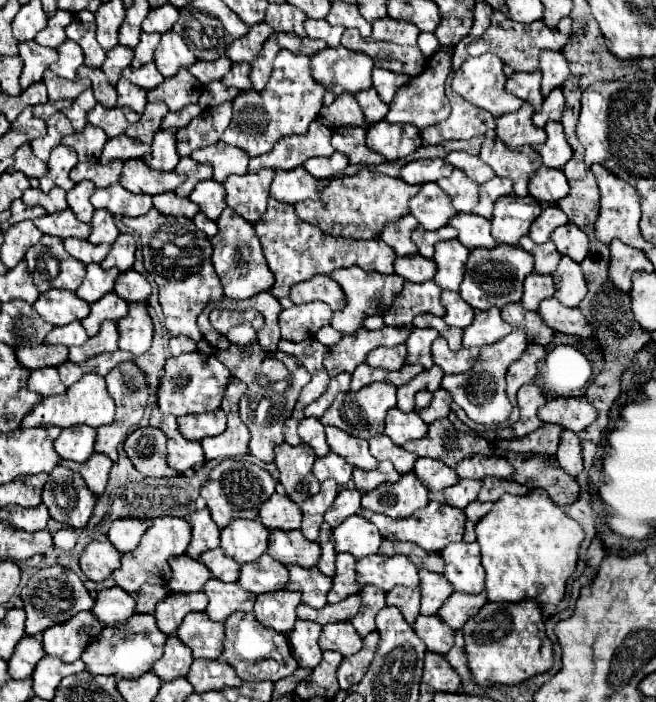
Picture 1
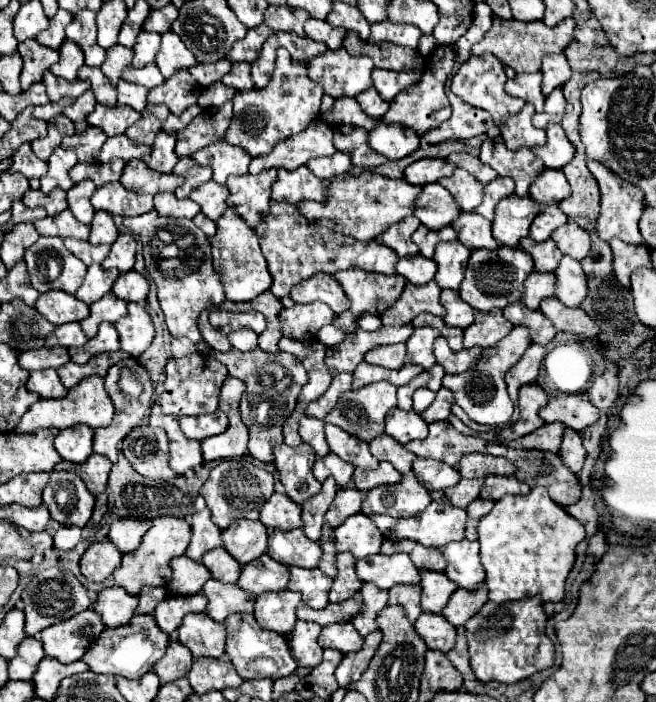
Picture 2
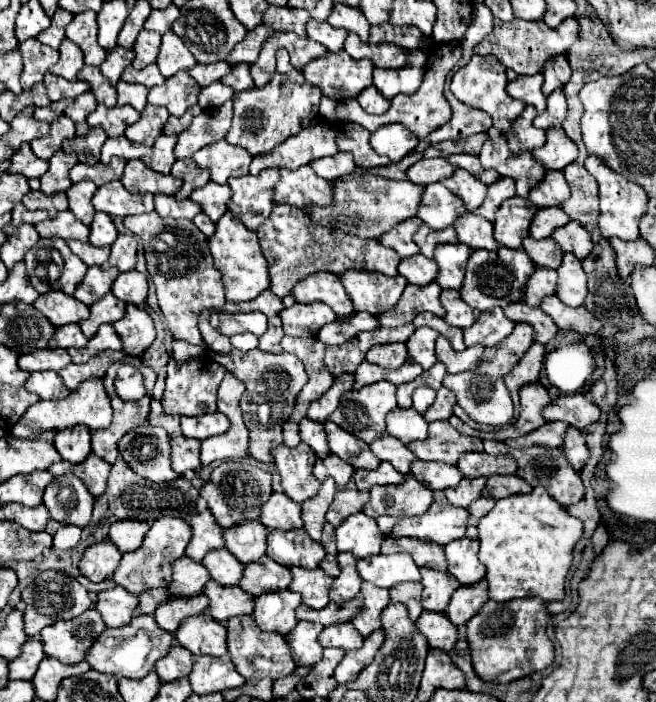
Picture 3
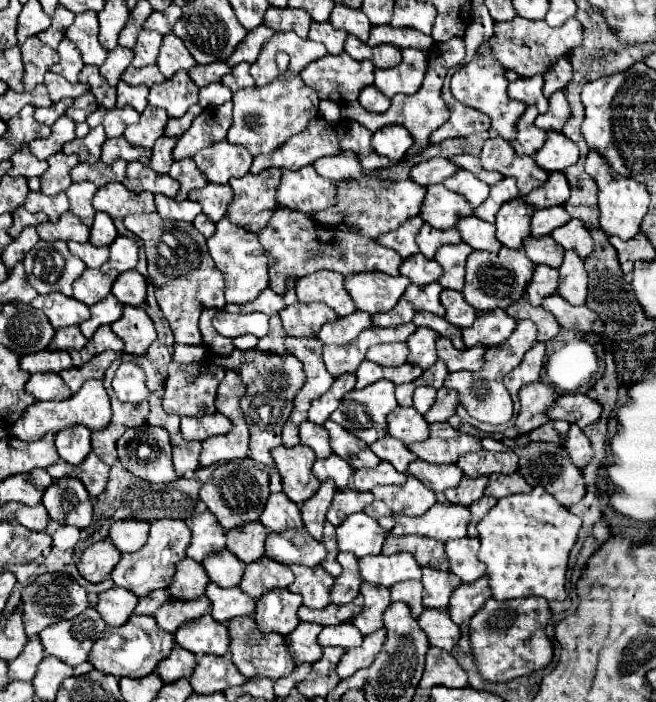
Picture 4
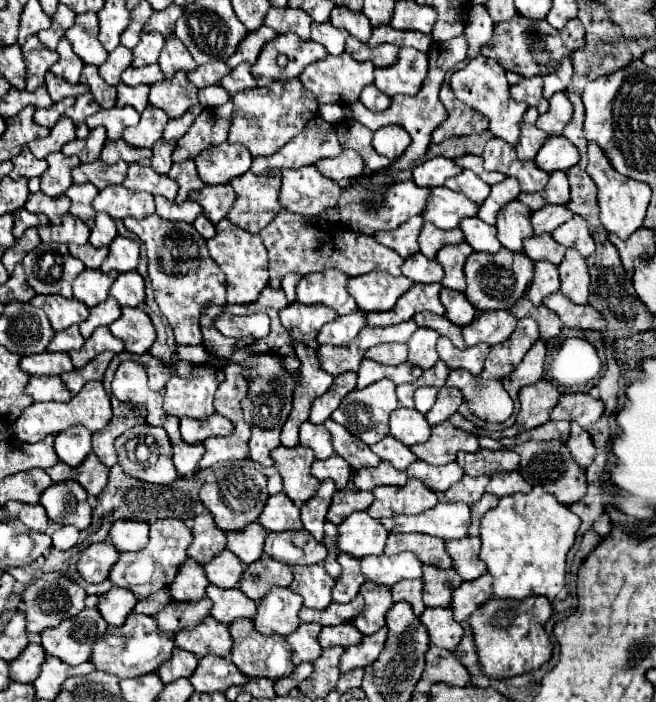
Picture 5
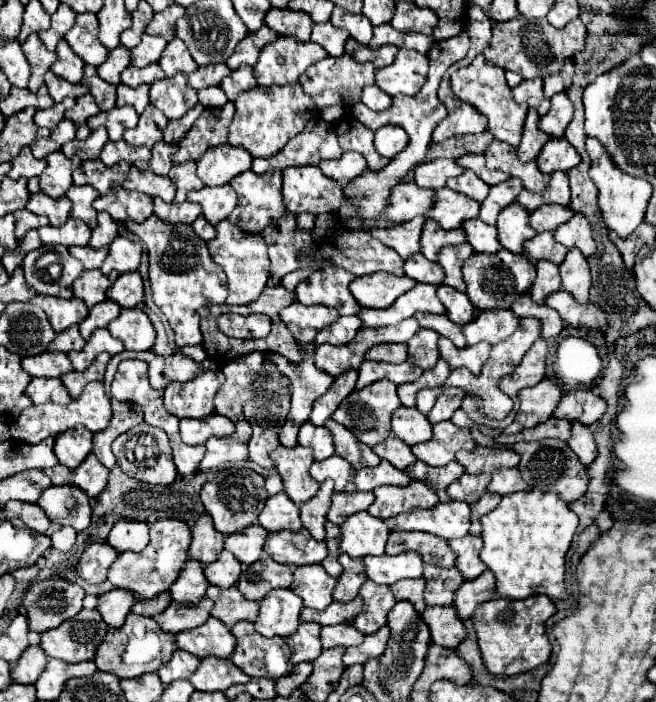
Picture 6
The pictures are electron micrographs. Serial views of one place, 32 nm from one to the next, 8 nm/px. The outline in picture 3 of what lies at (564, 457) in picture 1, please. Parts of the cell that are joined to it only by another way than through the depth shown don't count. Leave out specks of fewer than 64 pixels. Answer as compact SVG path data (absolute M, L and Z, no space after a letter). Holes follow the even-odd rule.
M568 428L566 436L564 436L564 444L562 444L564 456L568 460L568 464L572 464L572 468L576 468L576 472L582 470L582 466L586 464L590 452L586 448L586 440L584 434L576 428Z

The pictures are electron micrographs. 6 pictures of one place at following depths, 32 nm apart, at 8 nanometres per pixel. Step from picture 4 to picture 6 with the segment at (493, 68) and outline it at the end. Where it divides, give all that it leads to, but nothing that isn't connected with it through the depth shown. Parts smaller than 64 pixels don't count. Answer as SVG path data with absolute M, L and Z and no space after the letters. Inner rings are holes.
M478 54L468 66L458 68L452 76L452 90L454 94L472 104L480 114L484 114L488 118L488 130L492 132L492 136L496 140L508 142L510 146L518 146L520 144L520 136L522 136L522 126L524 126L524 118L528 112L526 104L516 104L512 100L512 90L504 78L504 70L496 68L496 64L492 64L490 60L486 60L482 54Z

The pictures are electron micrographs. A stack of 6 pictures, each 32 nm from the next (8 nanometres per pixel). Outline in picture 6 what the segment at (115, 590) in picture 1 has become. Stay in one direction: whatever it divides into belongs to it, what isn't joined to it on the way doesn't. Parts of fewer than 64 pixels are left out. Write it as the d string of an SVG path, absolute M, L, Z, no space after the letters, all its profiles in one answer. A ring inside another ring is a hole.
M110 590L106 594L100 596L100 602L98 602L98 612L102 614L104 622L108 626L120 626L124 624L128 612L132 610L132 606L136 604L136 596L128 590Z

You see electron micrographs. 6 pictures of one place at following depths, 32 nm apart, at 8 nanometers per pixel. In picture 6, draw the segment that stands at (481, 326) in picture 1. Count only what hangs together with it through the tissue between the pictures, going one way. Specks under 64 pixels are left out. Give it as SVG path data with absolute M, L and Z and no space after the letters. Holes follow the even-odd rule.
M488 310L480 312L476 320L472 320L472 324L462 328L462 332L468 346L478 342L498 344L512 336L512 332L518 328L518 322L520 320L514 316L512 310Z

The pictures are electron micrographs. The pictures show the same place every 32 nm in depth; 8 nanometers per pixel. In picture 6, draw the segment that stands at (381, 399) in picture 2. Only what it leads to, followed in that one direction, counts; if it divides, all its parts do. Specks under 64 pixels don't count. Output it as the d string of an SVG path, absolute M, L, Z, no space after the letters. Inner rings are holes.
M380 380L380 382L374 382L366 388L362 388L362 390L354 390L352 394L348 394L346 400L342 400L338 410L332 414L332 418L338 424L346 426L358 440L362 440L368 446L374 446L380 440L390 436L390 416L396 408L400 408L396 384L392 384L390 380Z

